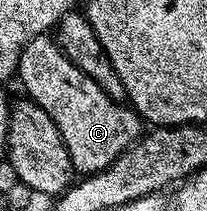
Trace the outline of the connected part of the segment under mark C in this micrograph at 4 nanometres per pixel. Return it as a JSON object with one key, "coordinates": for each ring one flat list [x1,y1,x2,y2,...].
{"coordinates":[[50,34,36,35,21,49,17,79,27,90,24,91,26,98,41,105,41,109,53,117,69,151,71,166,80,176,92,175,113,165,113,161,144,134,144,120,130,106,109,98,93,77,81,73]]}

